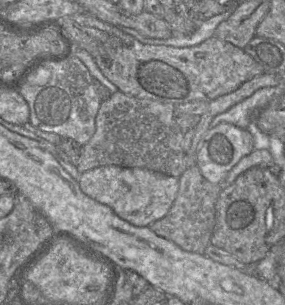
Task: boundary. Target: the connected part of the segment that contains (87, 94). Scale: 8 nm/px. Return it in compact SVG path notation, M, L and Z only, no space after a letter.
M74 55L61 62L50 62L39 67L19 93L29 107L29 123L39 130L73 139L81 146L95 133L95 118L102 101L93 84L93 76Z

